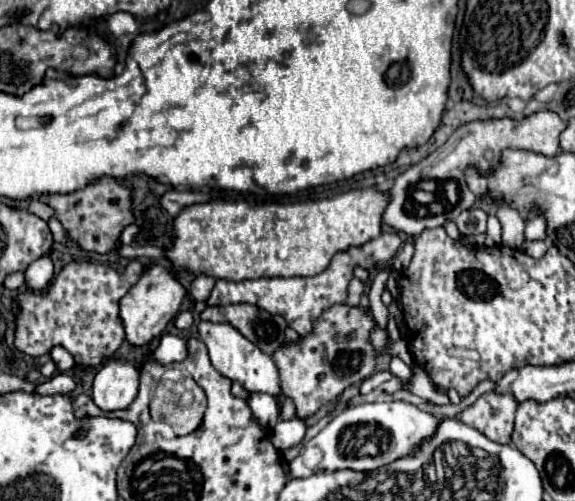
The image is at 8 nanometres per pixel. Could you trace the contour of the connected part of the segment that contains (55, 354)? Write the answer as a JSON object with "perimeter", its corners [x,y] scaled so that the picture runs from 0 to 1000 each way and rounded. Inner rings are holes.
{"perimeter":[[[94,691],[94,695],[87,699],[87,711],[90,711],[90,719],[97,723],[104,743],[122,739],[130,727],[127,711],[108,691]]]}

